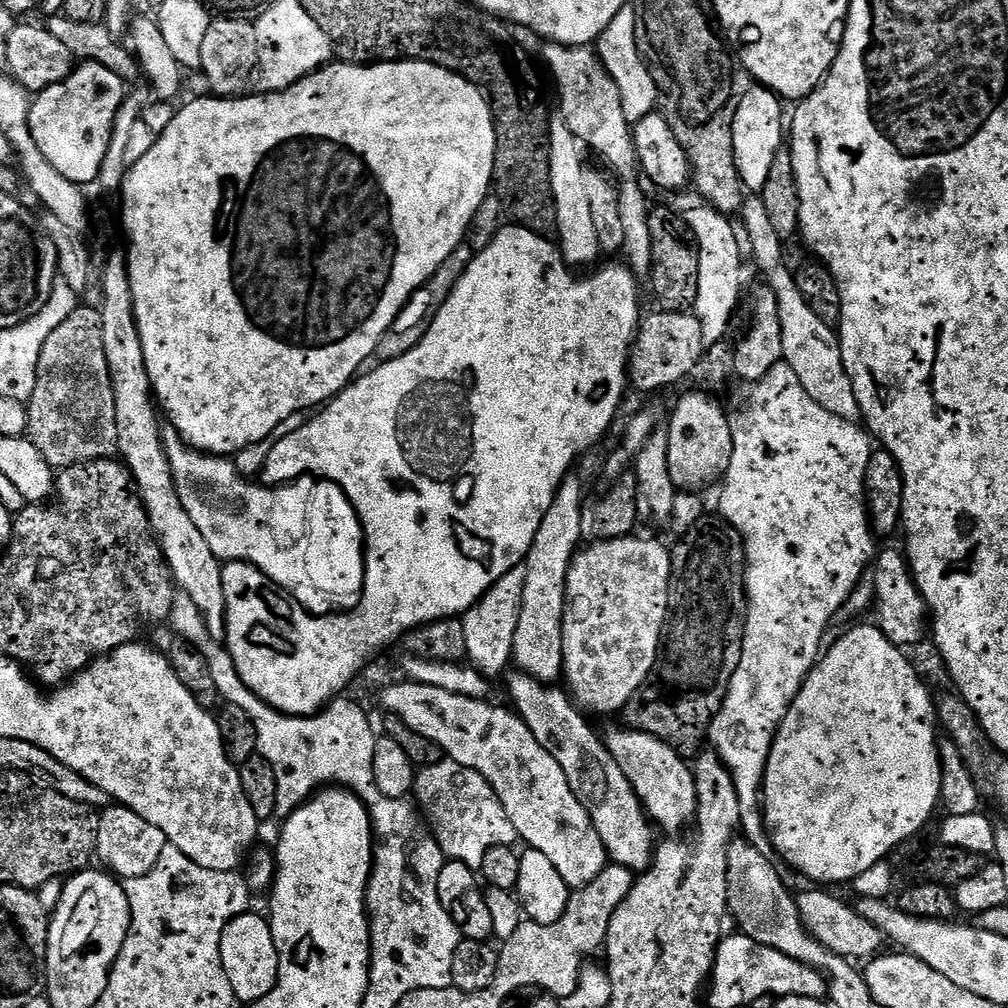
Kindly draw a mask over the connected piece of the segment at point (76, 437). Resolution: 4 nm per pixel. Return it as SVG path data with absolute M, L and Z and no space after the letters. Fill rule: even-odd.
M77 306L74 314L54 329L54 334L46 338L42 354L38 358L36 385L31 400L27 401L28 431L34 446L46 458L53 470L63 470L88 460L106 460L118 452L118 426L114 406L114 386L112 375L106 366L106 350L102 346L102 318L99 307Z

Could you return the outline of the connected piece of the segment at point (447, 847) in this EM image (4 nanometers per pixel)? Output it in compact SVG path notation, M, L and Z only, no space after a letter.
M445 758L434 766L420 768L416 773L414 800L449 861L457 860L468 868L479 870L482 858L486 858L486 850L517 843L514 826L495 790L482 774L458 762Z

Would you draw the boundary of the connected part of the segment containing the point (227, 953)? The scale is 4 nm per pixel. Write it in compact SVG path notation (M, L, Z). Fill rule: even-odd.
M249 910L240 916L235 916L226 926L222 934L222 966L226 970L226 978L230 978L230 986L234 990L237 1001L241 1005L250 1006L270 990L278 982L278 970L280 969L280 959L278 950L274 946L274 934L272 925L267 919L255 916L255 911Z

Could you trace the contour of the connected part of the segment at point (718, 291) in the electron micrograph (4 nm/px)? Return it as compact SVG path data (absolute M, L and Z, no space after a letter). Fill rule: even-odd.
M701 204L683 213L683 218L699 243L698 296L694 315L702 322L705 345L718 343L728 332L742 292L742 242L725 213L709 204Z

